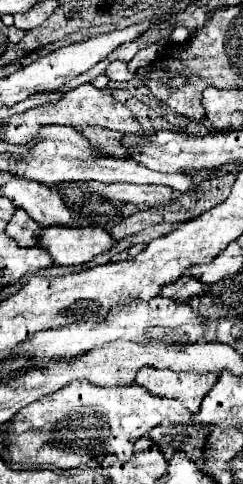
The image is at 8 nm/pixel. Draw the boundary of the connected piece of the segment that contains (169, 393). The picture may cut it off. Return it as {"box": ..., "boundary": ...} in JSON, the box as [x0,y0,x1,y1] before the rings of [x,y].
{"box":[136,367,218,411],"boundary":[[[144,367],[136,375],[136,383],[146,387],[150,393],[160,397],[174,397],[184,403],[190,411],[198,411],[200,401],[218,381],[216,373],[196,375],[196,373],[174,373],[174,371],[160,371],[152,367]]]}

